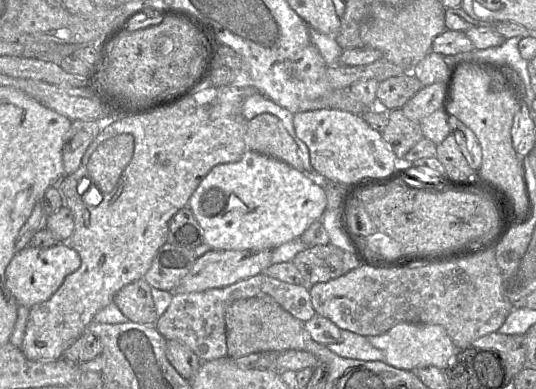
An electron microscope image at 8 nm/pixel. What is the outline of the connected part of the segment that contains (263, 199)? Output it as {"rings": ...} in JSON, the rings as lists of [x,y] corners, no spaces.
{"rings":[[[247,150],[239,161],[213,167],[190,197],[188,207],[211,249],[261,251],[301,237],[314,221],[322,219],[326,204],[324,188],[302,171],[274,157]]]}

